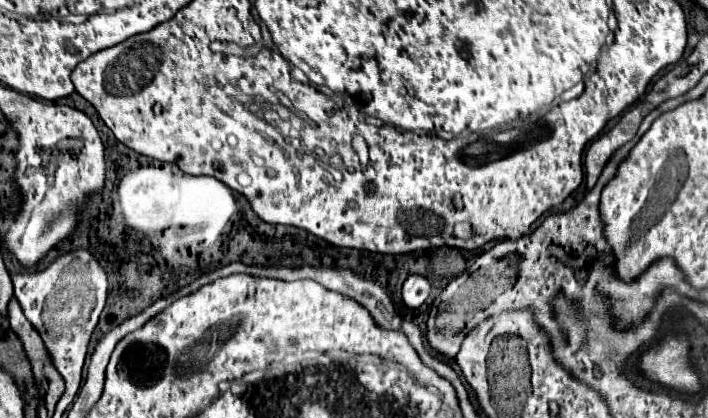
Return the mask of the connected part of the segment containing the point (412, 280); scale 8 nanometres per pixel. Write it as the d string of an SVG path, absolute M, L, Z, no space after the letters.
M421 275L407 277L407 281L403 283L403 303L405 303L405 307L409 307L409 309L421 307L427 301L429 291L431 291L431 287L429 287L425 277L421 277Z

